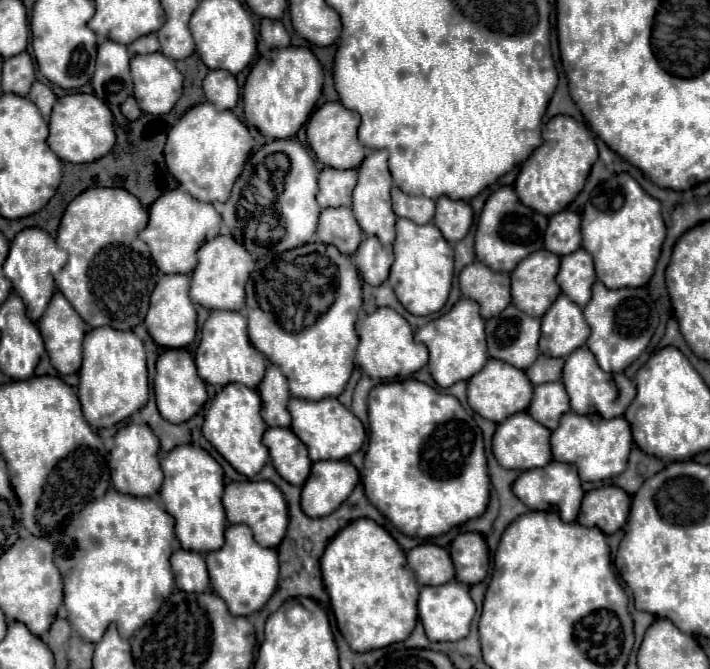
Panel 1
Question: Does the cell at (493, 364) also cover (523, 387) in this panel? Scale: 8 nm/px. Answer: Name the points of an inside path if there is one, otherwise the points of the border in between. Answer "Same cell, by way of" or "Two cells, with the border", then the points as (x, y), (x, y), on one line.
Same cell, by way of (502, 376), (516, 375)

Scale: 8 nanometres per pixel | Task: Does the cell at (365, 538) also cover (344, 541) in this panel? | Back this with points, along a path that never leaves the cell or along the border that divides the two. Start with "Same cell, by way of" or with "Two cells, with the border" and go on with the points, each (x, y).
Same cell, by way of (360, 534)

